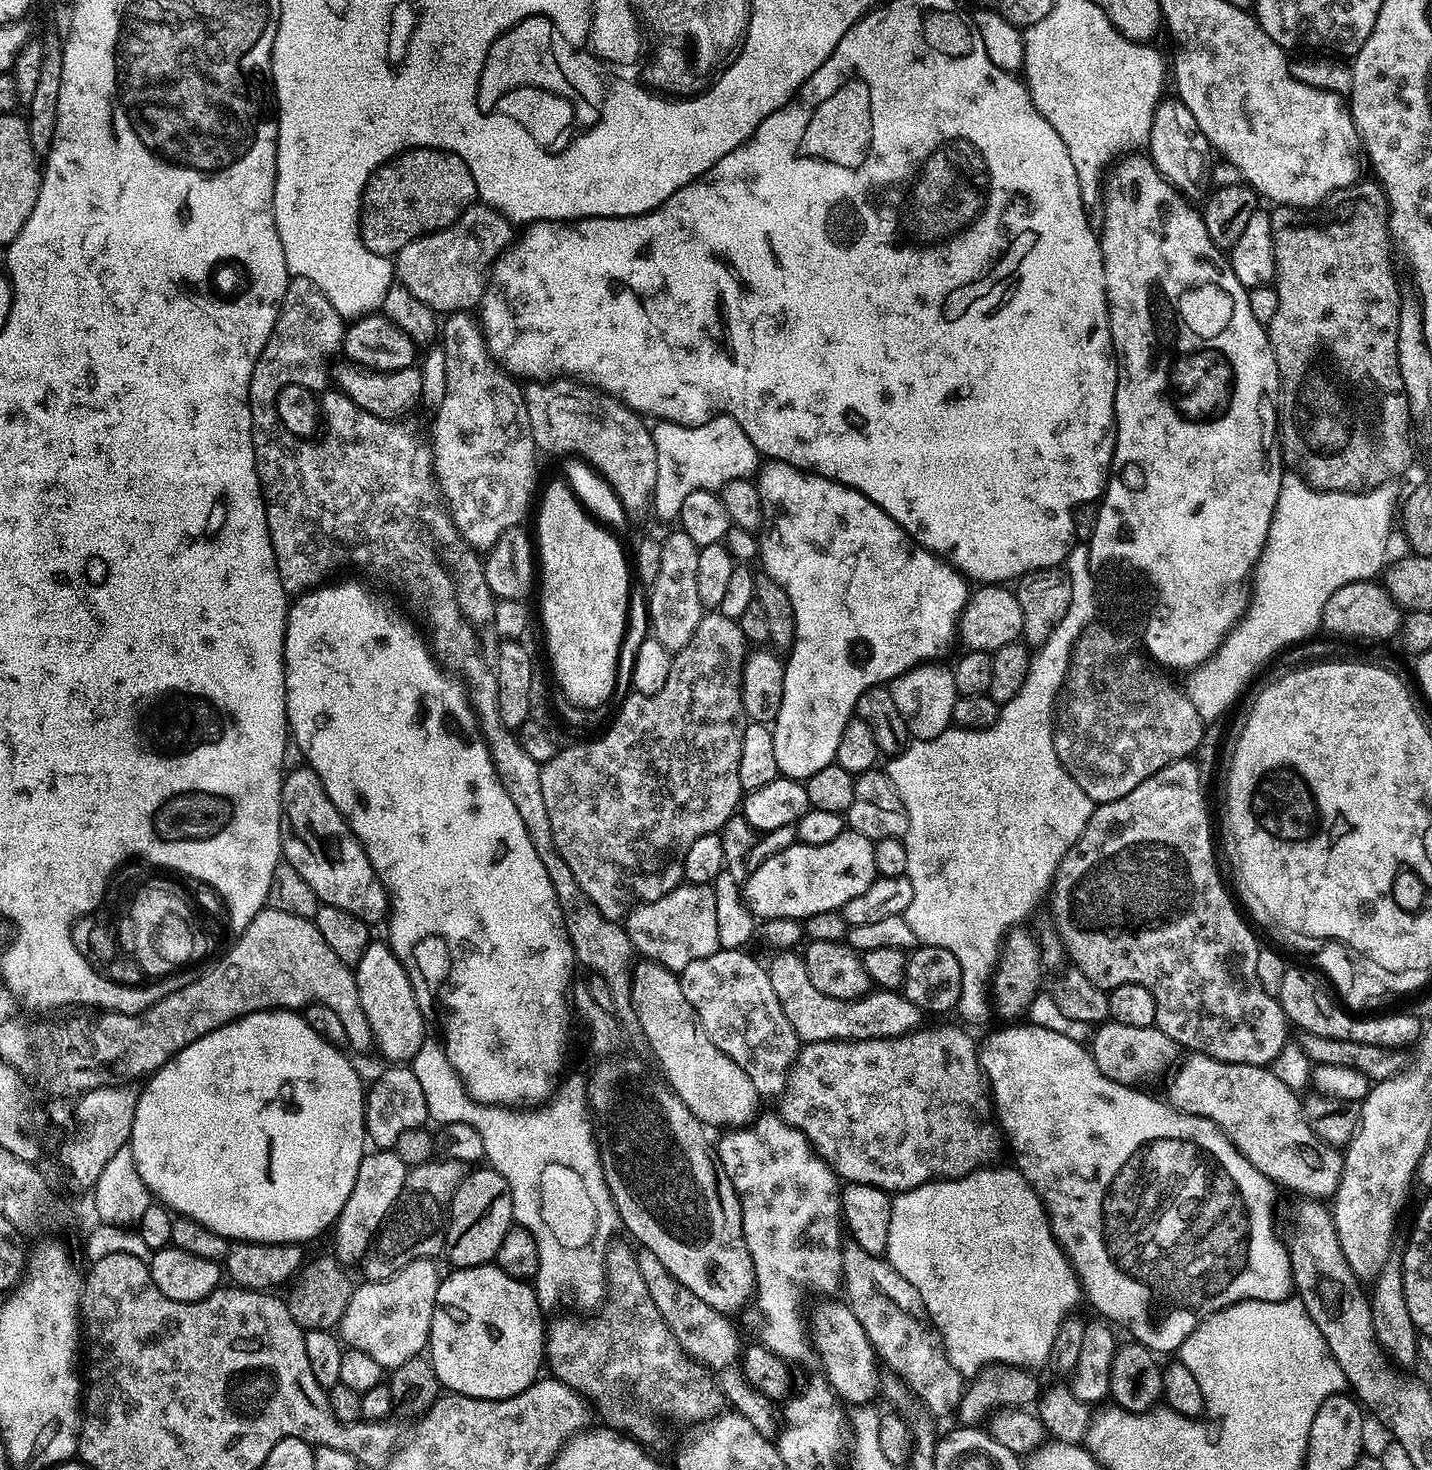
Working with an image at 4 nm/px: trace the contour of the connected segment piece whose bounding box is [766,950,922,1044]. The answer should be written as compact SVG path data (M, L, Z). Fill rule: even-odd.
M799 951L778 952L771 958L773 960L767 961L766 964L770 986L774 986L774 995L778 997L778 1002L782 1002L782 1011L786 1014L786 1019L790 1021L790 1026L794 1026L794 1034L804 1044L813 1044L823 1040L881 1040L890 1036L904 1036L921 1023L920 1008L914 1006L914 1002L904 999L899 991L873 990L858 1000L830 998L824 996L822 990L814 990L814 985L810 983L810 978L806 974L804 957Z

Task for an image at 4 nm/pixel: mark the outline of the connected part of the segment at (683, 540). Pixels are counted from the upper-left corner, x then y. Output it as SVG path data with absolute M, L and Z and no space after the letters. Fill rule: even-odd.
M682 530L675 531L660 540L662 566L658 578L654 578L654 582L650 585L649 592L652 593L648 596L648 616L652 619L651 639L662 642L666 646L666 650L679 654L686 646L686 642L690 642L698 622L706 615L706 610L698 598L698 554L701 547L695 544L694 538L690 538L690 534L686 534Z

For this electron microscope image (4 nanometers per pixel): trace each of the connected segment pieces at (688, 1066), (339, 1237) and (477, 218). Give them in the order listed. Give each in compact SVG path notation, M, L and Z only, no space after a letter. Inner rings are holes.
M640 962L635 965L632 983L632 1002L636 1007L640 1032L648 1039L648 1044L664 1071L663 1079L668 1087L705 1126L713 1124L714 1127L720 1128L719 1130L735 1130L752 1124L758 1115L758 1093L754 1090L754 1082L750 1082L746 1070L742 1070L738 1062L722 1054L722 1050L718 1050L718 1046L710 1042L694 1006L690 1006L690 1002L686 1002L686 994L682 994L679 975L661 964Z
M394 1150L365 1151L358 1166L358 1178L354 1178L354 1190L350 1190L350 1198L346 1198L346 1206L342 1206L342 1214L338 1214L334 1225L334 1233L336 1232L334 1255L341 1264L359 1265L364 1257L369 1255L380 1225L394 1206L398 1194L402 1194L408 1169Z
M477 202L465 210L450 226L432 232L428 236L419 236L406 246L402 246L402 250L394 257L394 276L402 287L410 290L414 298L418 298L418 302L426 302L426 306L430 306L437 314L468 312L481 303L486 287L486 277L492 265L507 250L513 239L512 221L506 219L497 209Z

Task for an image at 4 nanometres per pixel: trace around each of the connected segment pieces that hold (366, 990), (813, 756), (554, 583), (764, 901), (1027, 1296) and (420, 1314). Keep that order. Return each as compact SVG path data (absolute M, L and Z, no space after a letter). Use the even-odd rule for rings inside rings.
M372 942L366 954L362 954L362 958L355 964L354 971L358 982L358 998L362 998L366 1022L370 1022L375 1051L380 1051L388 1062L411 1062L426 1039L426 1014L418 1006L402 962L398 962L387 943Z
M768 460L759 469L758 487L760 490L760 506L764 515L762 527L758 532L759 553L758 560L764 563L763 575L774 578L782 590L786 590L788 601L794 614L796 623L796 638L784 660L784 689L782 690L782 706L778 710L778 718L771 725L774 738L774 754L778 761L780 776L789 780L808 780L822 766L830 766L836 758L838 742L842 739L842 730L846 730L848 721L853 719L858 698L866 690L877 686L884 686L903 672L910 671L916 665L933 661L940 651L954 640L954 633L958 628L960 612L964 608L970 595L970 584L961 576L951 563L945 562L935 552L926 550L917 540L912 539L882 506L870 502L866 494L854 490L845 484L834 482L825 476L817 476L815 472L806 472L803 468L795 468L781 460Z
M564 482L552 484L545 490L534 536L538 541L540 616L544 619L544 636L548 639L548 656L552 659L556 684L564 691L563 699L567 703L578 708L603 709L616 688L616 659L620 656L624 623L628 620L629 561L628 564L624 561L624 552L616 541L619 539L585 511Z
M846 830L822 846L794 843L782 854L766 858L762 866L751 869L742 884L745 907L760 920L790 918L801 922L814 914L840 912L850 898L858 898L877 879L874 841Z
M1000 1167L979 1168L969 1176L963 1176L957 1180L932 1180L929 1184L892 1196L890 1238L886 1259L894 1266L894 1270L898 1270L898 1274L902 1274L902 1278L906 1278L906 1282L910 1282L910 1286L914 1286L914 1290L918 1290L924 1309L928 1311L932 1325L935 1326L936 1333L939 1334L940 1341L944 1344L946 1354L950 1358L950 1366L954 1366L954 1370L958 1370L958 1374L965 1378L976 1376L988 1364L1018 1364L1029 1370L1039 1369L1039 1364L1047 1365L1050 1346L1054 1346L1054 1334L1058 1332L1058 1326L1064 1321L1064 1317L1075 1309L1072 1307L1082 1300L1080 1281L1076 1279L1067 1256L1052 1233L1048 1212L1037 1198L1036 1192L1015 1167Z
M432 1258L426 1260L415 1260L414 1262L410 1262L406 1265L401 1272L395 1272L395 1274L393 1274L393 1276L388 1280L370 1280L361 1283L361 1288L360 1285L353 1287L352 1297L350 1298L350 1302L346 1302L344 1313L342 1314L342 1318L340 1319L338 1325L338 1335L341 1341L343 1341L347 1347L353 1348L354 1350L362 1350L362 1354L370 1354L370 1358L374 1358L374 1362L381 1364L385 1370L391 1370L393 1368L397 1368L398 1366L402 1366L402 1362L410 1362L410 1358L421 1355L421 1353L423 1353L428 1347L430 1318L434 1314L434 1298L438 1294L438 1286L440 1285L440 1281L442 1279L442 1272L439 1272L439 1270L436 1269L436 1263L437 1261Z

